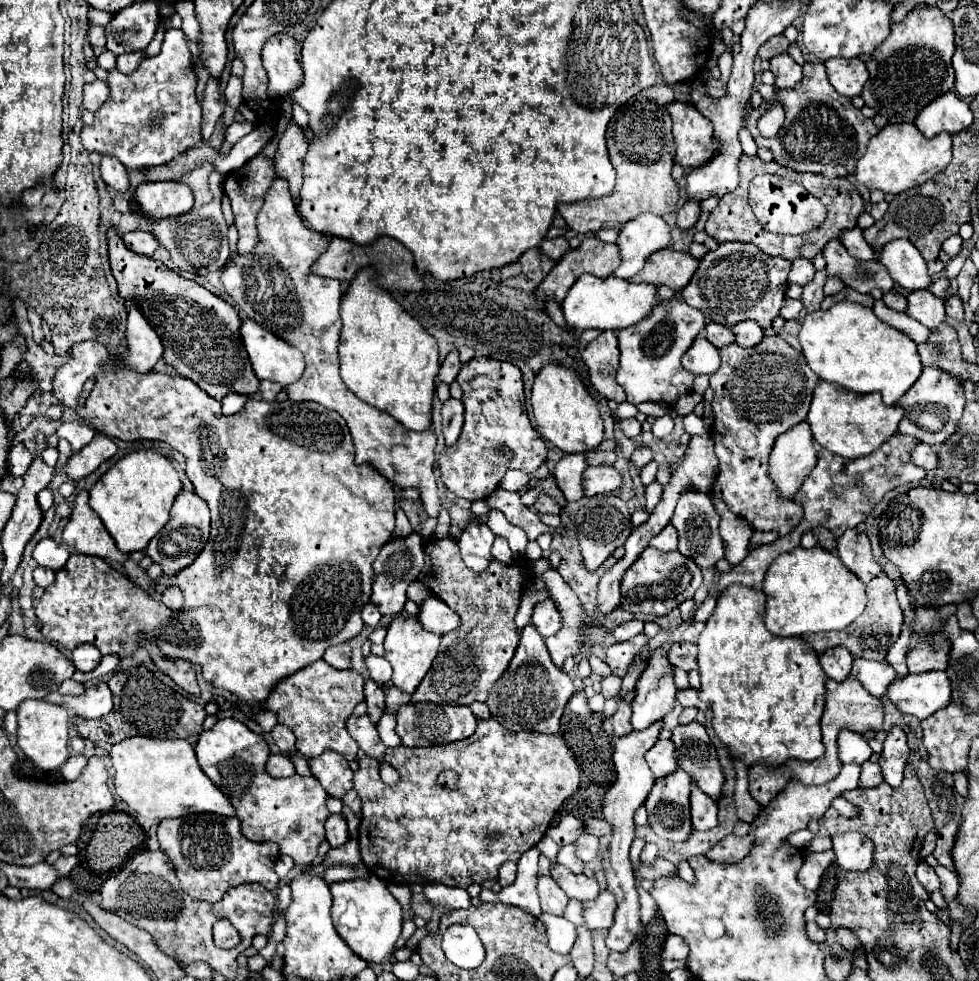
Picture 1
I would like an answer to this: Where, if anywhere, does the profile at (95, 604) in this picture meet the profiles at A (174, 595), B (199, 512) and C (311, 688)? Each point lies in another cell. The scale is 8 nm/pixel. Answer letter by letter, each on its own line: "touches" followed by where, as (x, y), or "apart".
A: touches (171, 609)
B: touches (210, 528)
C: touches (286, 677)

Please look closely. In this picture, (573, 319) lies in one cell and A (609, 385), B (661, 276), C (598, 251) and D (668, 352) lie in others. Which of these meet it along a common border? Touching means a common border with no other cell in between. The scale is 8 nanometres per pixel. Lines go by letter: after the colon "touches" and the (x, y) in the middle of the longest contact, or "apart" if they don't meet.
A: touches (599, 329)
B: touches (643, 282)
C: touches (579, 276)
D: touches (639, 320)

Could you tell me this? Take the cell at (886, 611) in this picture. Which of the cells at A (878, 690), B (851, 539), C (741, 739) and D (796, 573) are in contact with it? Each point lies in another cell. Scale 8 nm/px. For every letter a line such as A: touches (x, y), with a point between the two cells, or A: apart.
A: touches (870, 659)
B: touches (874, 577)
C: touches (810, 646)
D: touches (866, 599)

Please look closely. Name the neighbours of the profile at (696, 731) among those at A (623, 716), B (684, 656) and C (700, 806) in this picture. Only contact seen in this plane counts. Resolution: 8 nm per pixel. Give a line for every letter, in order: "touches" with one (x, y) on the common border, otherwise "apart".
A: apart
B: apart
C: touches (704, 793)

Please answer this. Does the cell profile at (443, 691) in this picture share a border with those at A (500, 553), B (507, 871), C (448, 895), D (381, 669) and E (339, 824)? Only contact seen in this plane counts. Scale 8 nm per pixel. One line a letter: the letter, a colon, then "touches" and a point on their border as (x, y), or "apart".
A: touches (503, 563)
B: apart
C: apart
D: apart
E: apart

